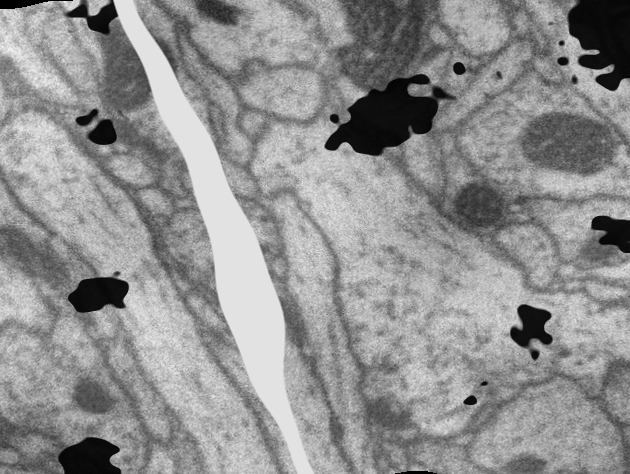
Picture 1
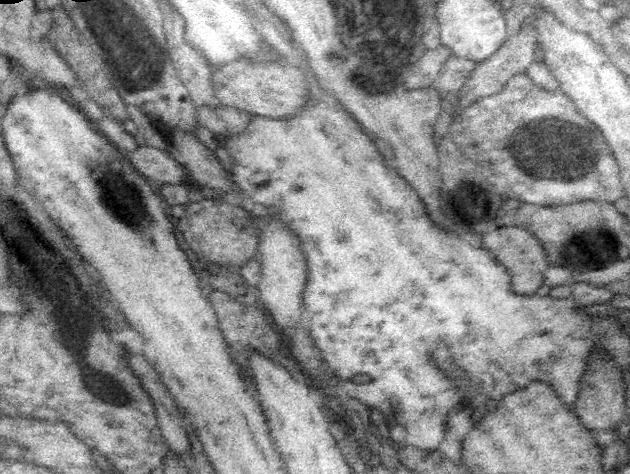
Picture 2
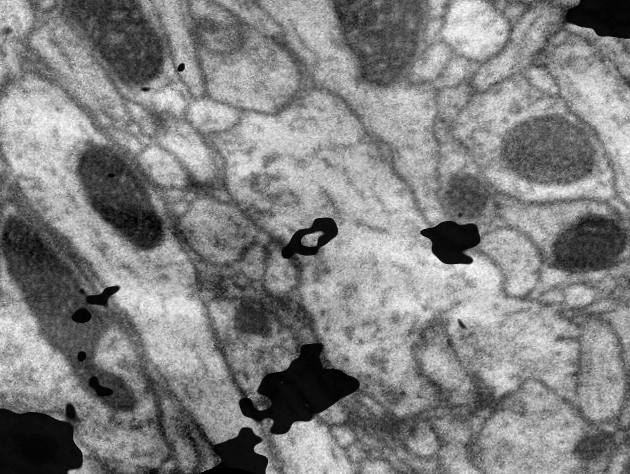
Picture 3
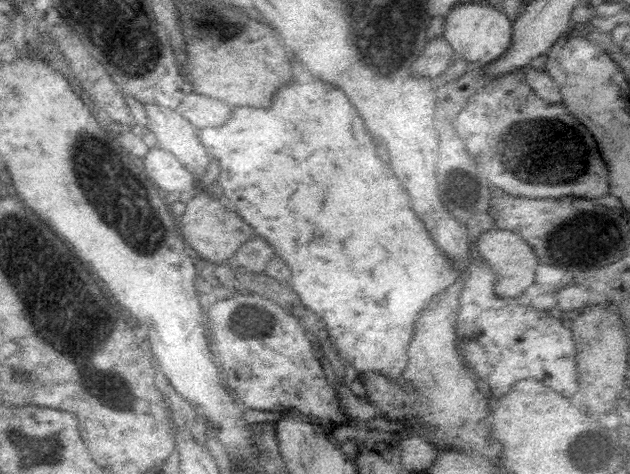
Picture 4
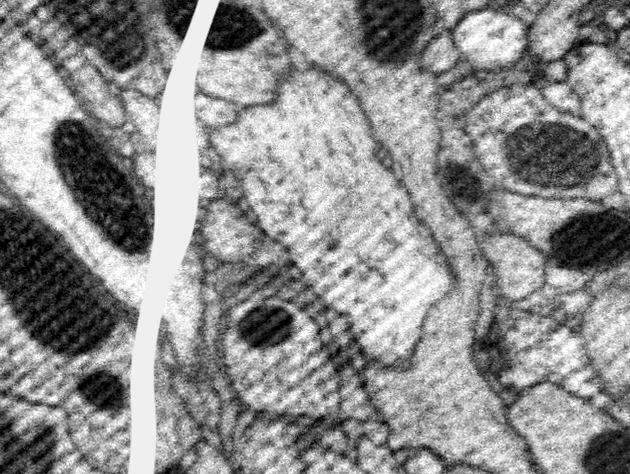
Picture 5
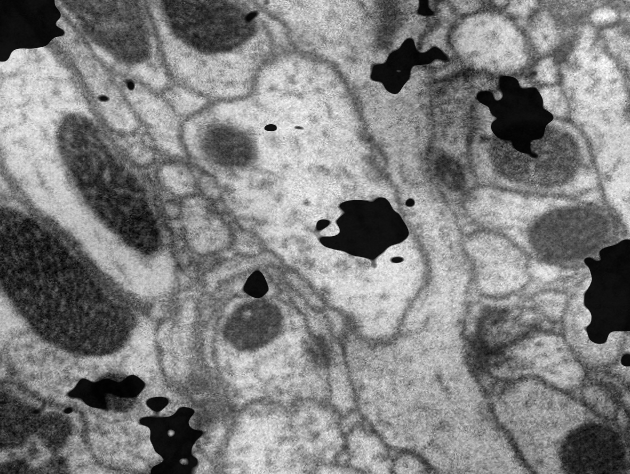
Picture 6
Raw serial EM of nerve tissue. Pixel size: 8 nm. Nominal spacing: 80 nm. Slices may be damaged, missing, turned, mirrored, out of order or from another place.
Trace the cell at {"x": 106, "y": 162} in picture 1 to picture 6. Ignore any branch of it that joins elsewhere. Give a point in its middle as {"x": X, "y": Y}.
{"x": 179, "y": 179}

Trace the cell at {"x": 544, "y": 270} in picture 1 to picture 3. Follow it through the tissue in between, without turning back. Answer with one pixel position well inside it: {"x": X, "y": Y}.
{"x": 519, "y": 257}

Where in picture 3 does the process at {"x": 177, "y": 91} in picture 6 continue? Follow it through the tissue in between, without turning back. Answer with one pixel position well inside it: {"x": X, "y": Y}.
{"x": 206, "y": 115}

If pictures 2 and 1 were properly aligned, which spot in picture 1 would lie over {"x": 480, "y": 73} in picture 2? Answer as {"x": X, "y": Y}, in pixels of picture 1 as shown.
{"x": 486, "y": 70}

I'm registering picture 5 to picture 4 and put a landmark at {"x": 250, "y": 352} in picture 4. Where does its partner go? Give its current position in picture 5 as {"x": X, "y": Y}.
{"x": 263, "y": 355}

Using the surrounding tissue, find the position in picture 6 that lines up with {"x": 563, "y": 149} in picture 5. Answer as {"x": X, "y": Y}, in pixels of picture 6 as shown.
{"x": 549, "y": 146}

